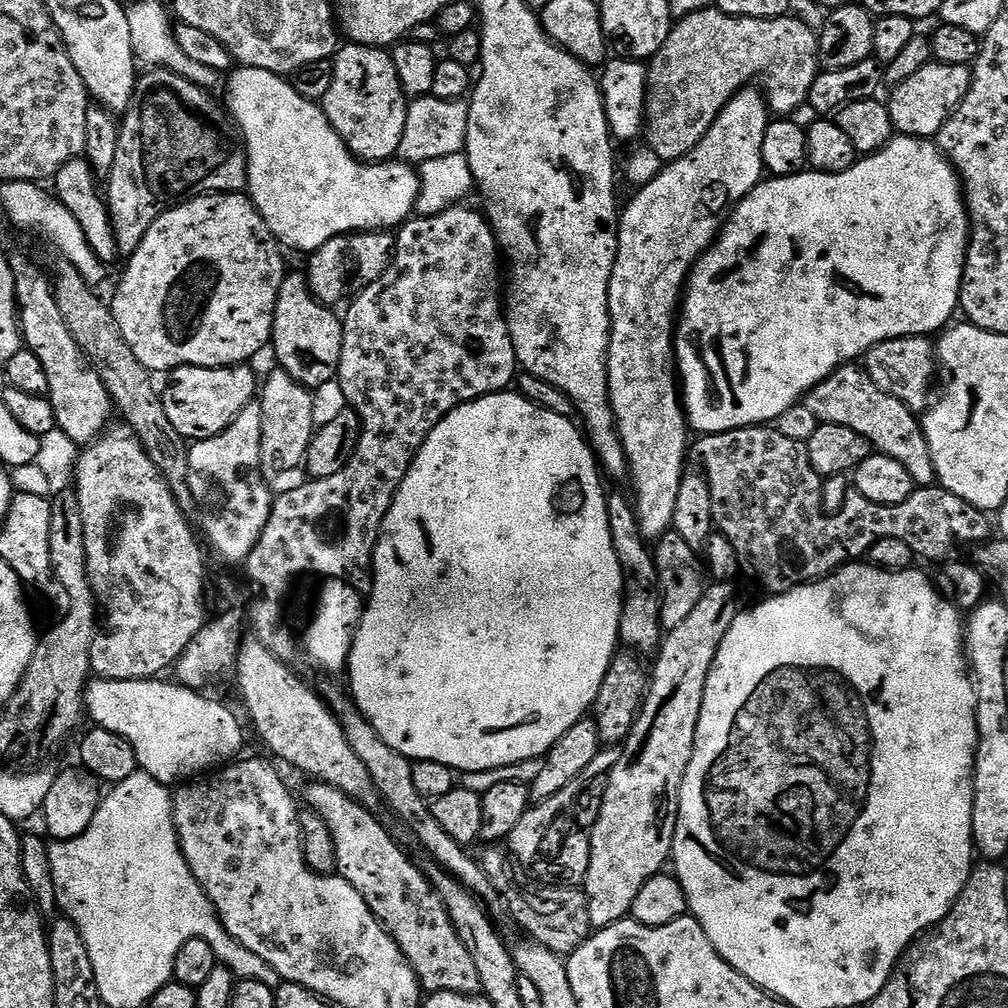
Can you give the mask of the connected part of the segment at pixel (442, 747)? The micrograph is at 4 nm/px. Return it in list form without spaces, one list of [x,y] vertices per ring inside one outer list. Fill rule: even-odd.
[[[515,390],[472,400],[455,408],[434,426],[430,438],[426,438],[414,458],[412,469],[396,491],[384,525],[380,527],[376,553],[372,556],[372,586],[352,638],[346,677],[352,683],[351,699],[362,715],[388,745],[413,762],[438,762],[463,774],[538,760],[547,757],[558,738],[592,711],[602,678],[606,678],[606,670],[618,652],[626,568],[620,563],[616,543],[612,541],[608,496],[600,481],[602,472],[596,453],[585,433],[572,423],[569,417],[540,408]]]

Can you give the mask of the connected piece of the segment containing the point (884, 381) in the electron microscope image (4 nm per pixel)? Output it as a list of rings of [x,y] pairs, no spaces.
[[[907,336],[875,344],[863,357],[862,364],[873,384],[877,384],[883,392],[890,394],[913,412],[920,414],[928,407],[934,392],[932,376],[934,380],[938,372],[934,344],[929,337]]]

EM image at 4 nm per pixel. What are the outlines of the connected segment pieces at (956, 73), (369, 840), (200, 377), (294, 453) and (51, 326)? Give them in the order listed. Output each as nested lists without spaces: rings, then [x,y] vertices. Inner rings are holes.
[[[935,62],[922,66],[918,74],[910,74],[906,82],[895,85],[891,89],[892,97],[887,97],[893,129],[902,136],[935,138],[966,98],[971,81],[972,69],[969,66],[946,66]]]
[[[319,782],[309,783],[304,800],[309,809],[317,812],[330,826],[330,838],[334,838],[334,850],[338,854],[336,871],[370,906],[374,918],[390,934],[400,947],[409,966],[420,979],[425,993],[457,992],[474,996],[480,992],[478,969],[470,958],[462,938],[446,914],[442,898],[432,888],[425,869],[412,864],[412,860],[392,841],[392,836],[380,825],[375,811],[363,808],[356,800],[342,794],[337,788]]]
[[[248,366],[174,368],[167,373],[166,380],[168,385],[162,388],[166,418],[170,418],[170,426],[188,442],[209,440],[222,434],[222,430],[226,430],[258,396],[258,379]]]
[[[282,370],[270,374],[263,381],[262,399],[259,403],[262,406],[265,430],[260,465],[265,480],[275,482],[283,472],[292,472],[303,465],[314,431],[312,415],[315,414],[316,408],[312,405],[312,396],[313,393],[309,389],[292,380],[290,374]]]
[[[20,248],[9,251],[7,258],[14,274],[22,344],[38,354],[38,362],[42,362],[42,370],[46,370],[47,398],[54,410],[57,429],[63,431],[76,445],[87,446],[104,435],[110,424],[108,419],[114,416],[110,394],[102,378],[98,378],[98,374],[82,354],[78,342],[74,342],[66,326],[66,318],[62,318],[62,310],[58,310],[49,273],[45,269],[43,272]]]

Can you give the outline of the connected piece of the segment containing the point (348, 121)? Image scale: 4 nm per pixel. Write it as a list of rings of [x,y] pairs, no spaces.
[[[348,42],[345,45],[331,61],[330,94],[326,94],[322,107],[334,130],[357,160],[370,164],[391,161],[397,155],[406,130],[410,103],[400,84],[392,52],[365,44]]]

